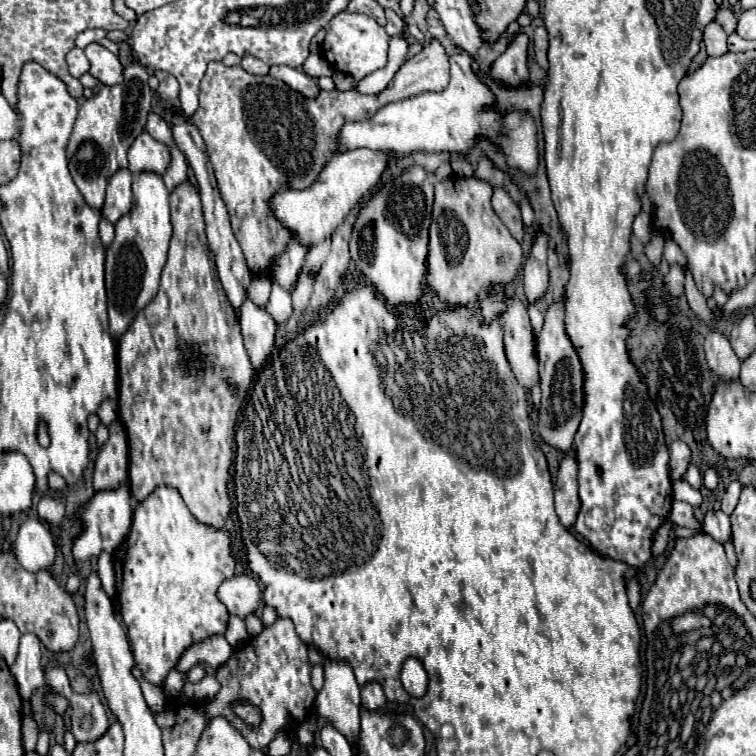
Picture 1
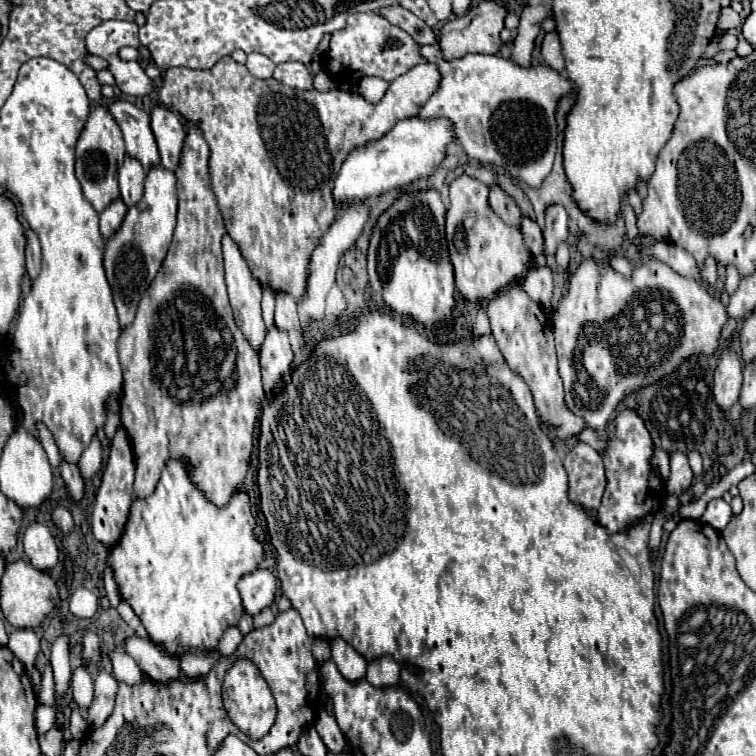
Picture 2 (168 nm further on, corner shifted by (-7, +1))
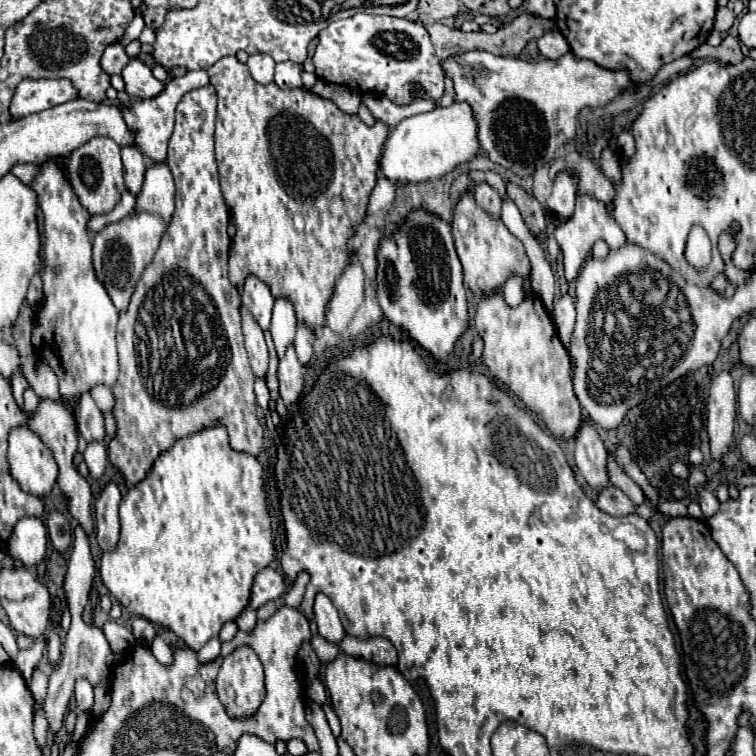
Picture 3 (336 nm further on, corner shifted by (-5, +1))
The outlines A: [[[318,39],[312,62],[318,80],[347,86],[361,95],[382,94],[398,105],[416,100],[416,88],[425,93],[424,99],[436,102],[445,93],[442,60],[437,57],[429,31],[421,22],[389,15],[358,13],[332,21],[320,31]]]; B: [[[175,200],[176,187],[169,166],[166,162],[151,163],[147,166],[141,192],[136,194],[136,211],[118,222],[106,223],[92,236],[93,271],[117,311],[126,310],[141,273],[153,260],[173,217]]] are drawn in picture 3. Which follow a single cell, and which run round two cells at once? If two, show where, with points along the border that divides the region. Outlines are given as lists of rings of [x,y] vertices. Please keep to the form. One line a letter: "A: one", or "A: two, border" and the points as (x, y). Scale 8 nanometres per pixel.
A: one
B: one

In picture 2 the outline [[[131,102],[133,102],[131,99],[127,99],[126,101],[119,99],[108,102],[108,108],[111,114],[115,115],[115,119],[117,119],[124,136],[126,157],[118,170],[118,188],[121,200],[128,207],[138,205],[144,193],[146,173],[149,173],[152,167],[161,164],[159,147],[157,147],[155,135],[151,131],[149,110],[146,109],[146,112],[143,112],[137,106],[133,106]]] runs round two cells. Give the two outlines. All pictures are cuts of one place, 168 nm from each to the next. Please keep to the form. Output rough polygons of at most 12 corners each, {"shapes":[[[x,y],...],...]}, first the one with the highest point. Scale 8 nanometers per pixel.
{"shapes":[[[131,99],[108,108],[123,131],[126,155],[144,172],[161,164],[149,110]],[[126,155],[118,170],[125,206],[141,201],[143,165]]]}

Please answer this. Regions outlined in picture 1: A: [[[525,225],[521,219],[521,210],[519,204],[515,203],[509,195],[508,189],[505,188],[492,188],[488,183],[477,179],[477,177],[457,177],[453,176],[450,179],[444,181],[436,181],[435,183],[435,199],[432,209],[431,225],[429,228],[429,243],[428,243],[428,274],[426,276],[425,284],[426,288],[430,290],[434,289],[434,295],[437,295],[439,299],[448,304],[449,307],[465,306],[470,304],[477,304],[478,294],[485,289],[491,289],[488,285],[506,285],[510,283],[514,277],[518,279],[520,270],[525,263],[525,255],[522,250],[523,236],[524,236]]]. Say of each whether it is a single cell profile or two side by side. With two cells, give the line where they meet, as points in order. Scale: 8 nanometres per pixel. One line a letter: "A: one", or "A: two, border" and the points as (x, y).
A: two, border (493, 188), (490, 197), (491, 207), (511, 236), (520, 242)

